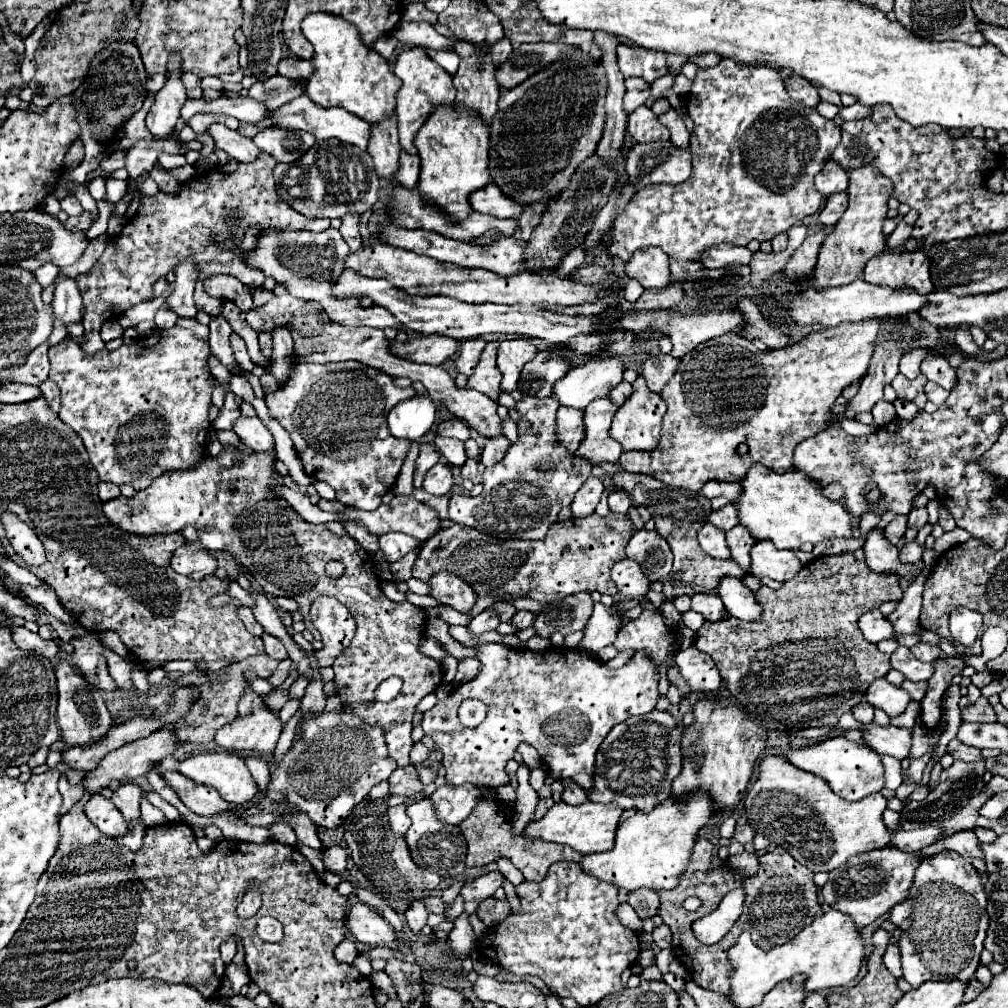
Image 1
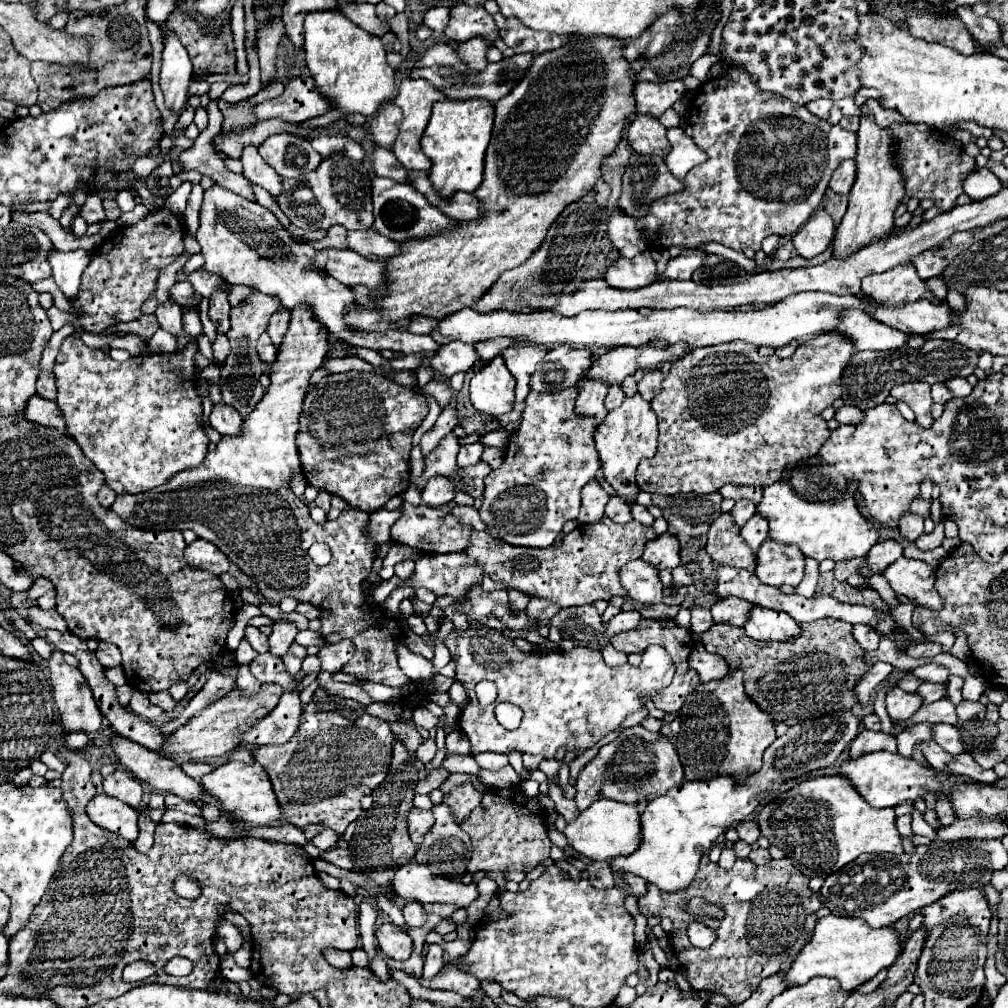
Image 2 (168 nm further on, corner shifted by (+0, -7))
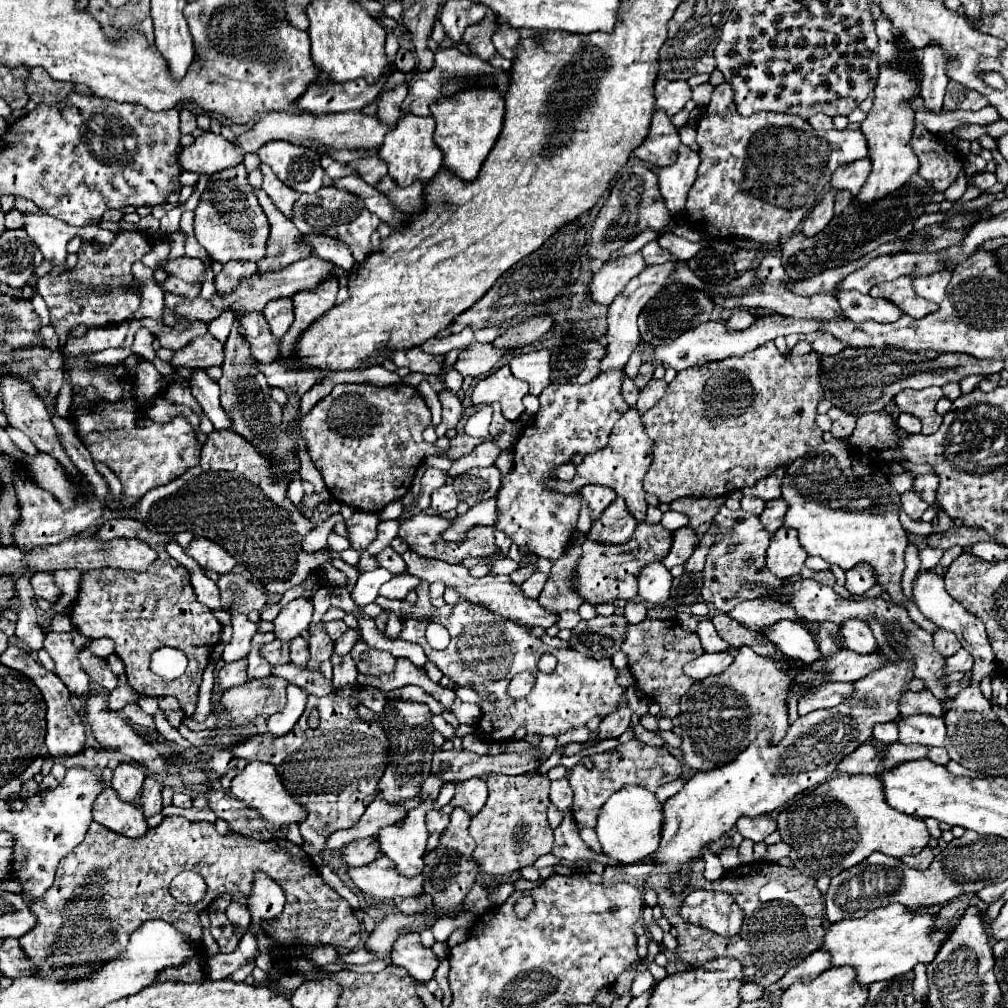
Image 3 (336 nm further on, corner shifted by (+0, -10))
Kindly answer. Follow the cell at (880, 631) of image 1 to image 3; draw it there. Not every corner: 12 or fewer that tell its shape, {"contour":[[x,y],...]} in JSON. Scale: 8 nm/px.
{"contour":[[865,621],[841,625],[845,649],[873,653],[877,641]]}

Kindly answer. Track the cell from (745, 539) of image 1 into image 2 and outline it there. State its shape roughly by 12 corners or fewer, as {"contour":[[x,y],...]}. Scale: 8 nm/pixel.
{"contour":[[755,516],[741,528],[753,550],[767,540],[767,520]]}

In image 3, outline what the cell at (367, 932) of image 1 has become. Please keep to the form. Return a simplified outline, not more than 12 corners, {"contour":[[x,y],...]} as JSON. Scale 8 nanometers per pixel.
{"contour":[[417,933],[393,943],[391,959],[417,981],[433,977],[439,961]]}

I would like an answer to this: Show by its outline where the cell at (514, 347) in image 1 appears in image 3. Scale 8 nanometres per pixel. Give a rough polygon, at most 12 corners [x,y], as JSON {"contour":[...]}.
{"contour":[[547,349],[515,355],[511,373],[539,395],[549,383]]}

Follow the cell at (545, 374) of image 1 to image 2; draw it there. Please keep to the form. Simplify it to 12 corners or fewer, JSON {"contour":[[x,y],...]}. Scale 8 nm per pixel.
{"contour":[[553,346],[531,376],[531,390],[559,392],[591,368],[589,350]]}

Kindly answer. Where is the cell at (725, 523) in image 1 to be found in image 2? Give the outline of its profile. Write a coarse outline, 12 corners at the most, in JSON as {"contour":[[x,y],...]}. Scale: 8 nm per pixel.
{"contour":[[737,500],[731,510],[735,524],[743,526],[755,514],[755,504]]}

